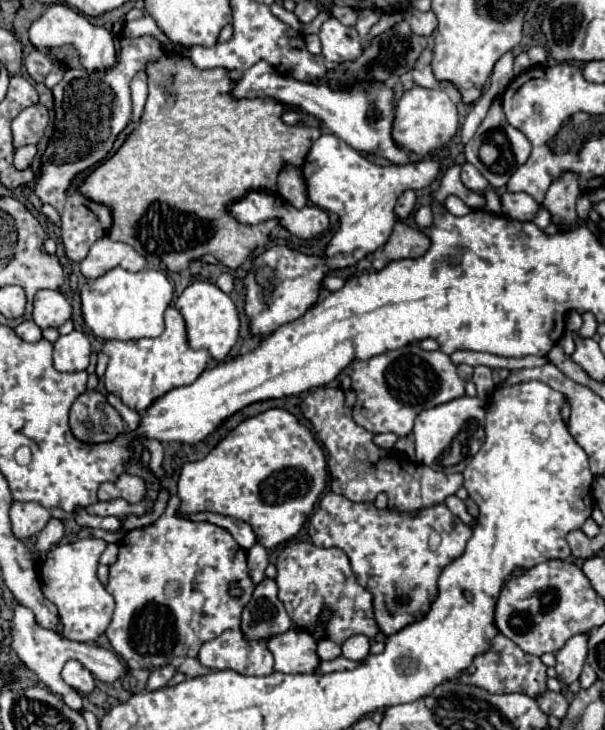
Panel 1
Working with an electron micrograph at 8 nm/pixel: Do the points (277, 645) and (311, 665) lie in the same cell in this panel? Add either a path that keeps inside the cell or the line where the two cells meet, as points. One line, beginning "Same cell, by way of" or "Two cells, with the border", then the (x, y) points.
Same cell, by way of (293, 653)

